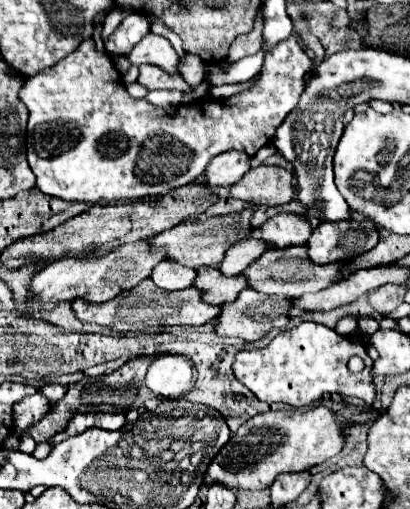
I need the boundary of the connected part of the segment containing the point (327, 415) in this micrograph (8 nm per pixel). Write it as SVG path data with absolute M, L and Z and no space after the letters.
M314 407L306 413L302 411L268 411L268 413L258 413L256 417L248 419L234 435L232 439L222 447L222 451L212 459L204 483L212 485L214 481L222 481L228 489L244 489L244 491L256 491L256 489L266 489L272 485L274 477L278 473L288 473L288 471L308 471L310 467L324 463L338 455L344 447L344 425L364 425L370 423L376 417L378 411L368 411L368 413L356 413L350 417L338 417L326 407Z

